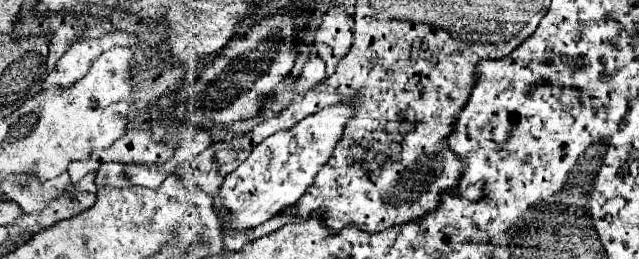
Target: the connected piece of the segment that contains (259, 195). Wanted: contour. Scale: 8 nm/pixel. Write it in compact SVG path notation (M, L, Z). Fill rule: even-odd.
M357 95L305 117L291 129L283 129L267 137L251 151L251 155L235 171L231 171L225 177L219 195L223 197L223 207L227 207L231 213L231 227L257 227L273 215L277 215L283 207L299 201L299 197L313 183L313 177L333 155L333 149L341 139L347 121L355 117L355 101L359 101Z

